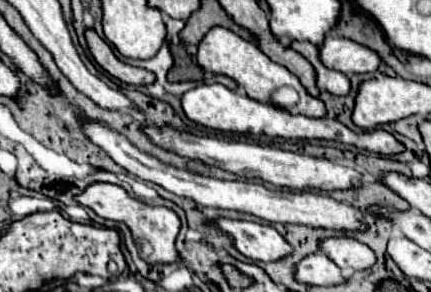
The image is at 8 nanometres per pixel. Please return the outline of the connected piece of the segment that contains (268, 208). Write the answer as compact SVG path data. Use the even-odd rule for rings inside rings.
M78 113L78 119L80 119L80 125L82 125L84 135L94 145L98 145L122 169L126 169L128 173L140 177L142 181L160 185L162 189L166 189L166 191L170 191L174 195L192 199L198 205L218 207L218 209L234 209L234 211L250 213L250 215L260 217L260 219L264 219L268 223L300 223L300 225L312 225L312 227L322 227L322 229L336 229L336 231L358 231L358 229L366 229L366 225L360 221L360 213L356 209L352 209L350 205L346 205L342 201L336 201L332 197L314 195L314 193L272 191L272 189L268 189L264 185L258 185L258 183L222 181L222 179L214 179L214 177L192 173L188 169L178 169L174 165L162 163L160 159L156 159L156 157L140 151L124 135L120 135L118 131L114 131L106 123L90 121L90 119L86 119L84 113Z

